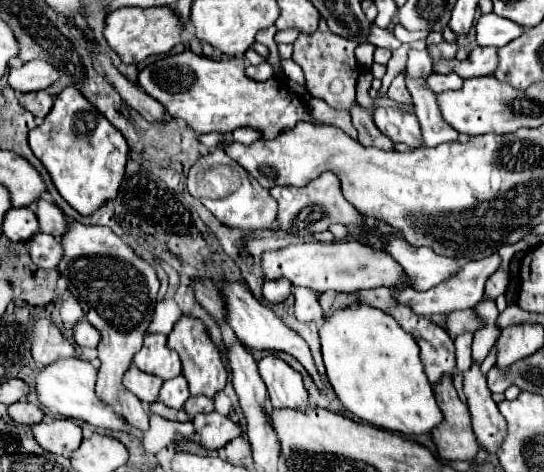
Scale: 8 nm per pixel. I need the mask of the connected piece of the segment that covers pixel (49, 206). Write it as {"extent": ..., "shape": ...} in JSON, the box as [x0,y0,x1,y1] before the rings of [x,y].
{"extent":[35,198,67,236],"shape":[[[39,198],[35,202],[35,216],[39,220],[41,232],[47,232],[51,236],[61,236],[65,232],[65,228],[67,228],[63,212],[51,200],[47,202],[45,198]]]}

